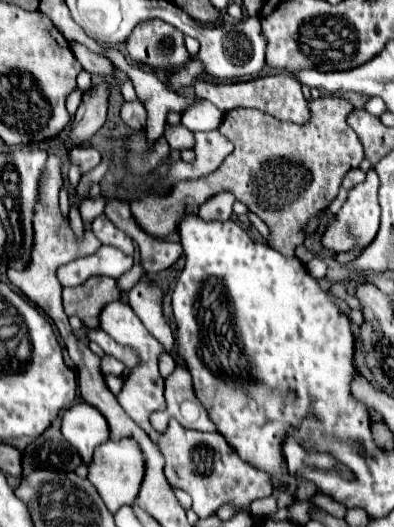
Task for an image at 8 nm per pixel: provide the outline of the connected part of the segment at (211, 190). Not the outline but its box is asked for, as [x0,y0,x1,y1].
[130,97,364,257]

